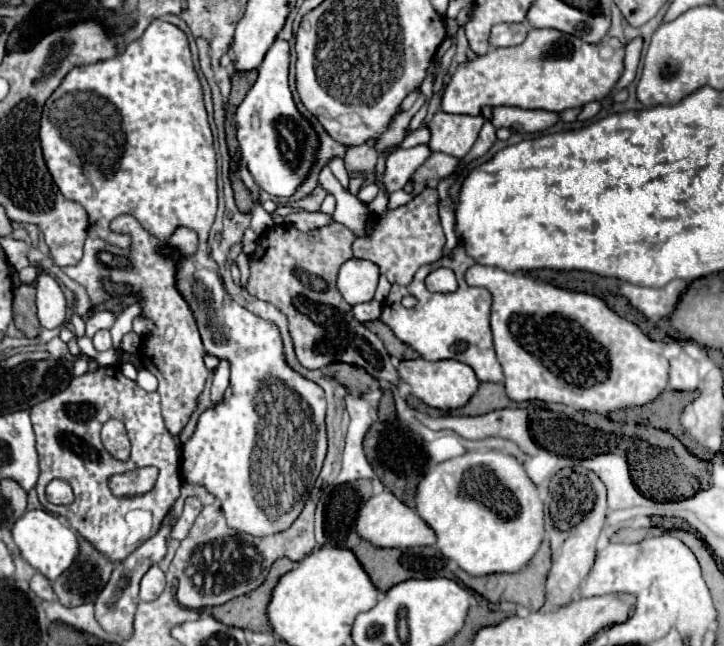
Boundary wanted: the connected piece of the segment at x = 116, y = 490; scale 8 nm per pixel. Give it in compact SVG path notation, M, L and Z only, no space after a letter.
M156 467L138 468L138 471L128 473L128 475L112 475L108 481L108 487L116 497L124 498L144 494L153 488L157 476Z

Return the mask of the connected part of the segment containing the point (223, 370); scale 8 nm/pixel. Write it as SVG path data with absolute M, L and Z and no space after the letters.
M220 361L212 377L212 403L218 403L222 399L222 393L228 387L228 379L230 379L230 365L228 361Z

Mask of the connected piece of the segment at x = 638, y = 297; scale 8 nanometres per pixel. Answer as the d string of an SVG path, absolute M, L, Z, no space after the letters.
M674 279L666 287L660 287L660 289L622 283L620 295L624 295L646 317L670 317L672 311L676 309L680 295L686 289L688 289L688 283L682 279Z

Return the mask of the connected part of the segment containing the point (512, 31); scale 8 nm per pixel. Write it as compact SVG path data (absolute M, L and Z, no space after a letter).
M502 23L492 27L490 45L494 47L514 47L524 41L524 35L528 35L530 27L528 23Z

